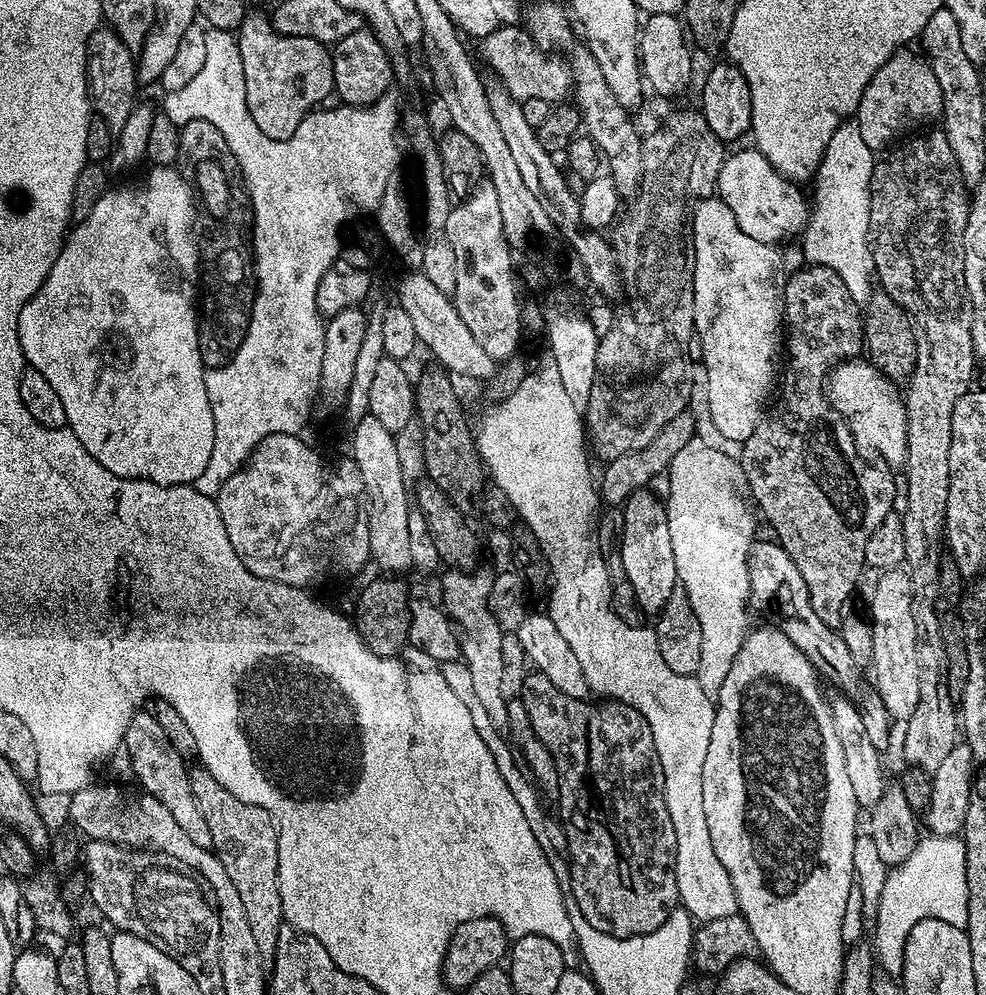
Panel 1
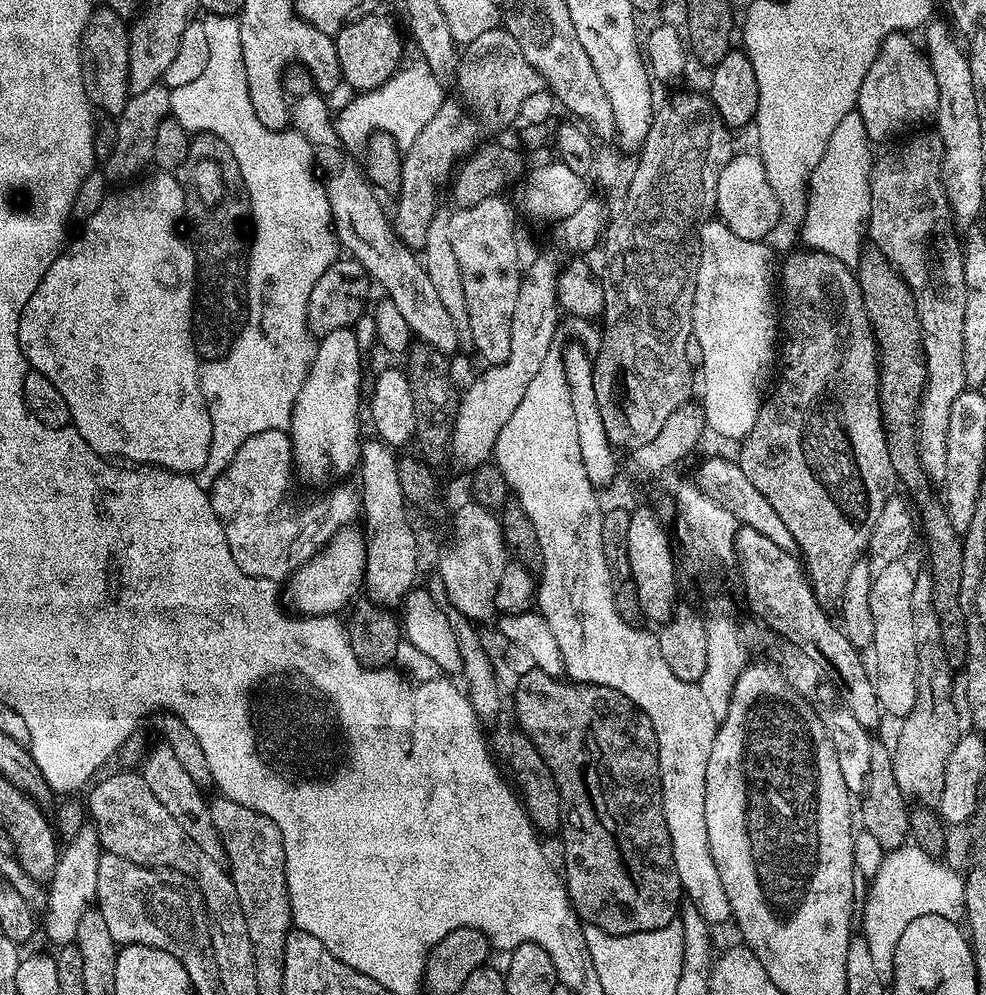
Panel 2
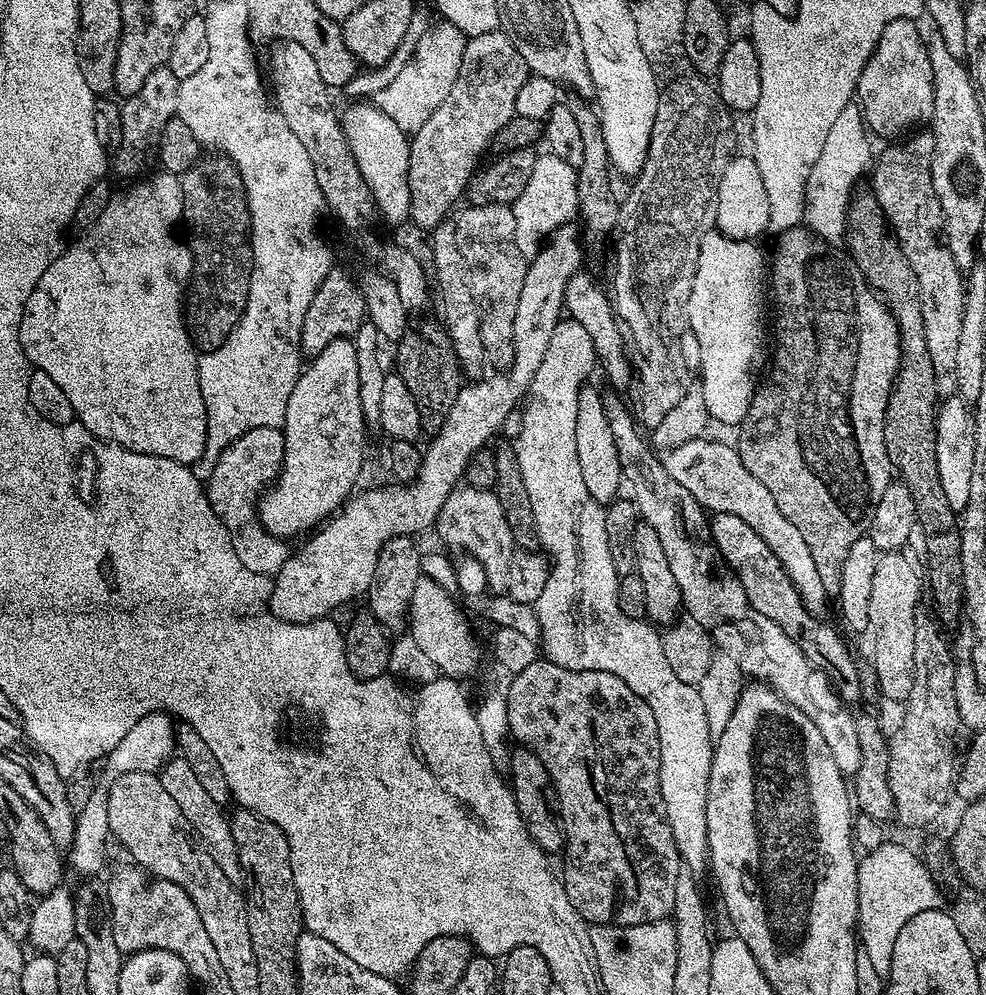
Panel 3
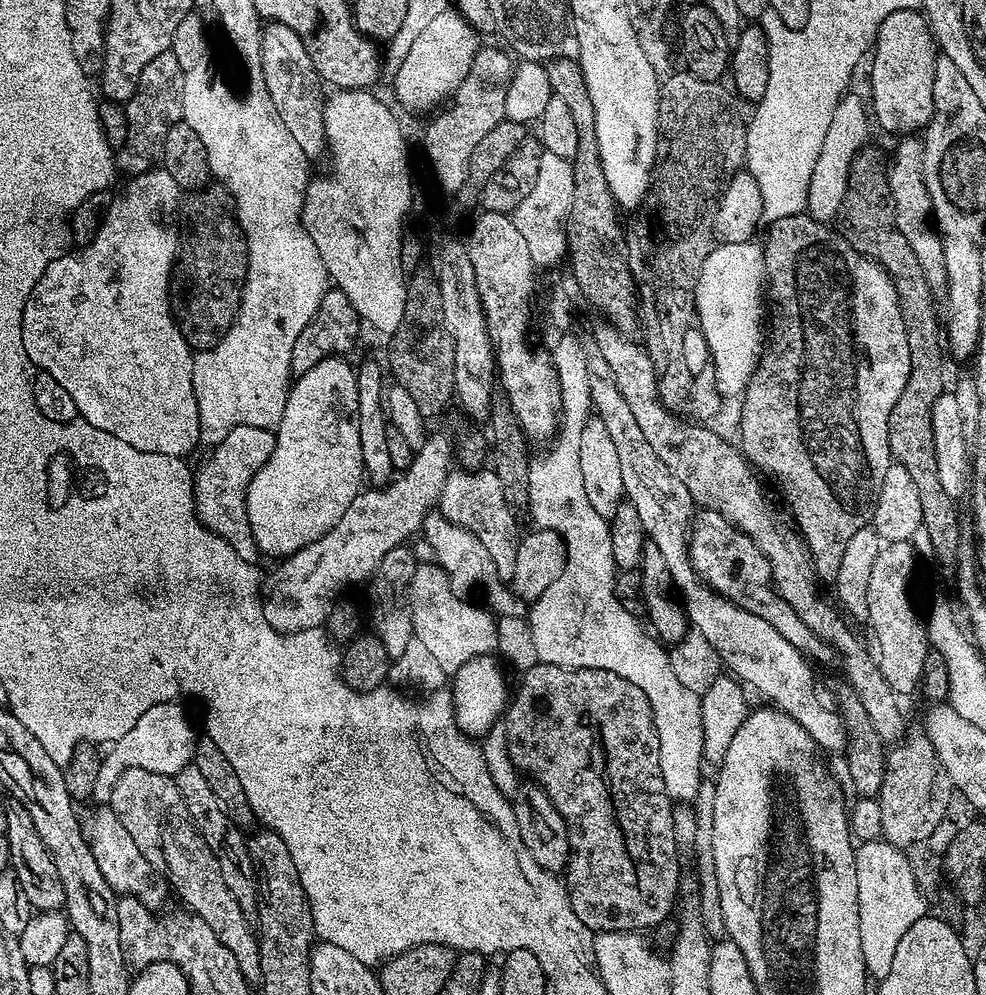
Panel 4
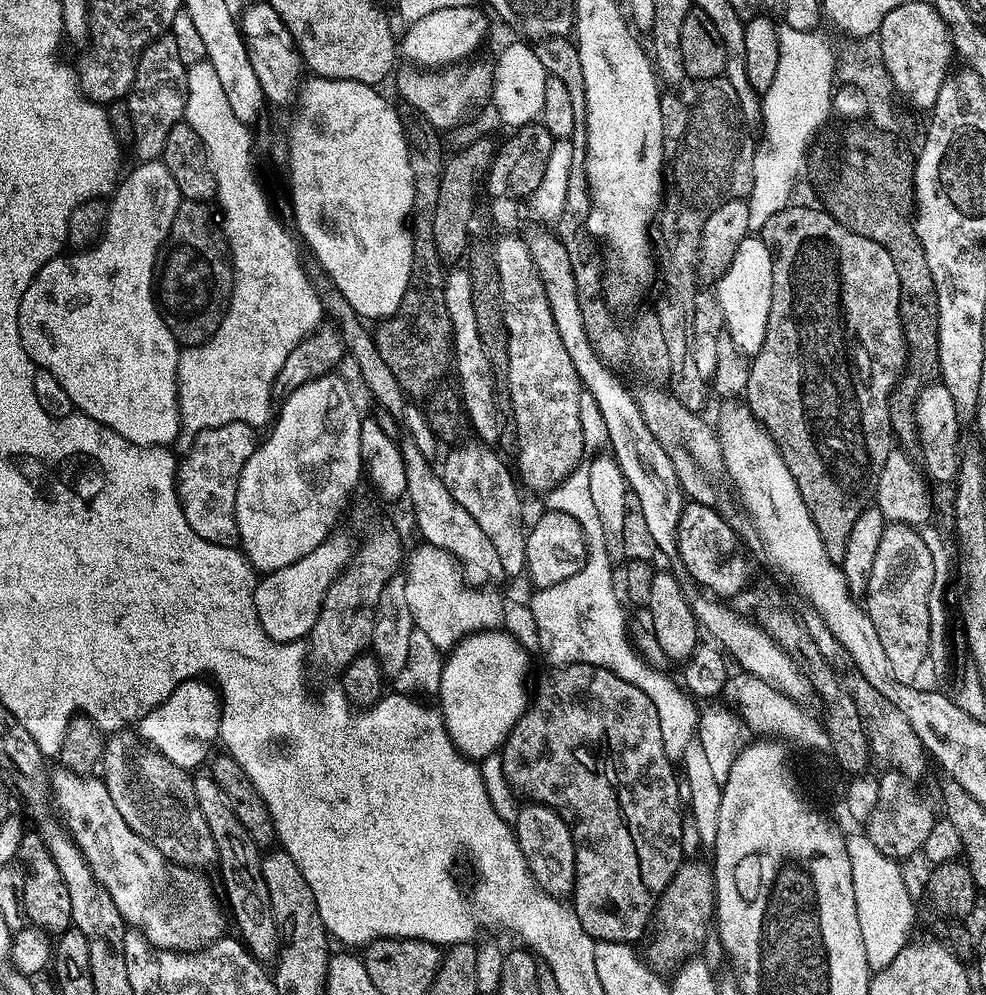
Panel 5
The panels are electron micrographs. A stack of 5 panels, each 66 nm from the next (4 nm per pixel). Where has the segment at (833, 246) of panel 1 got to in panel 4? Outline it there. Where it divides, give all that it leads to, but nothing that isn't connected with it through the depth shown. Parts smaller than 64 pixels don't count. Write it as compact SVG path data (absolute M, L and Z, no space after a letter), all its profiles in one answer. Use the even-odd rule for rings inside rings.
M855 90L849 91L834 106L834 118L830 118L830 130L826 130L826 138L822 141L822 150L818 154L818 162L814 162L814 174L810 174L810 190L808 191L807 215L815 220L832 222L839 217L842 198L846 198L850 166L854 158L865 147L868 140L868 120L870 124L870 108Z

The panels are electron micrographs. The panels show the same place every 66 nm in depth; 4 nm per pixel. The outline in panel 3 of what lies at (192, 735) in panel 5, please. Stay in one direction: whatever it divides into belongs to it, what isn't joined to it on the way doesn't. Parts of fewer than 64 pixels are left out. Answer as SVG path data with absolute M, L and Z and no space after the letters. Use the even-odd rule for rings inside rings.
M151 712L138 720L133 727L114 746L114 750L108 752L101 766L102 770L93 781L91 795L85 809L76 815L76 829L70 855L70 866L78 872L100 872L104 868L104 847L110 844L108 830L108 802L109 792L114 782L130 773L157 773L173 757L175 753L175 723L169 713ZM173 723L173 724L172 724Z

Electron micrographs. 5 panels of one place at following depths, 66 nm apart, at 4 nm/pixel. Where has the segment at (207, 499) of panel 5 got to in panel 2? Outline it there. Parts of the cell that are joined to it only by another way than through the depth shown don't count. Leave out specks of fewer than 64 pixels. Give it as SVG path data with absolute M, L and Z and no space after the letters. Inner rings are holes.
M262 430L262 434L254 434L254 438L246 438L238 446L234 462L222 470L210 489L214 514L222 522L234 562L259 580L287 581L343 528L355 525L362 512L357 489L340 488L344 486L333 487L328 490L333 492L318 497L313 504L291 512L284 508L284 499L292 488L292 476L294 480L291 435L285 430Z

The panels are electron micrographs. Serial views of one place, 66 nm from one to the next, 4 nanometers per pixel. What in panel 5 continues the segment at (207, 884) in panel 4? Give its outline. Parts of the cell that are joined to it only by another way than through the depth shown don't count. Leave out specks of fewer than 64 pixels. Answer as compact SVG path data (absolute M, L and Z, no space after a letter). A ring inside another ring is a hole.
M112 734L107 737L102 776L105 786L110 790L110 798L114 798L114 806L118 806L118 814L126 818L126 826L137 832L146 842L150 842L172 864L189 870L201 870L217 863L214 837L206 824L206 818L195 802L195 786L193 777L183 768L179 768L161 755L147 747L135 744L128 734Z

